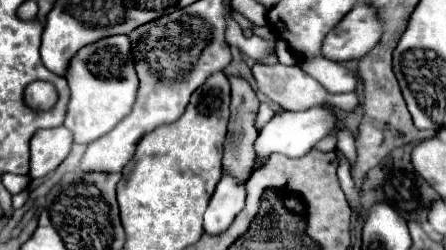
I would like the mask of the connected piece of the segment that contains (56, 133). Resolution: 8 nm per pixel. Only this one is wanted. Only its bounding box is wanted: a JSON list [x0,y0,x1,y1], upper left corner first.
[31,126,71,178]

